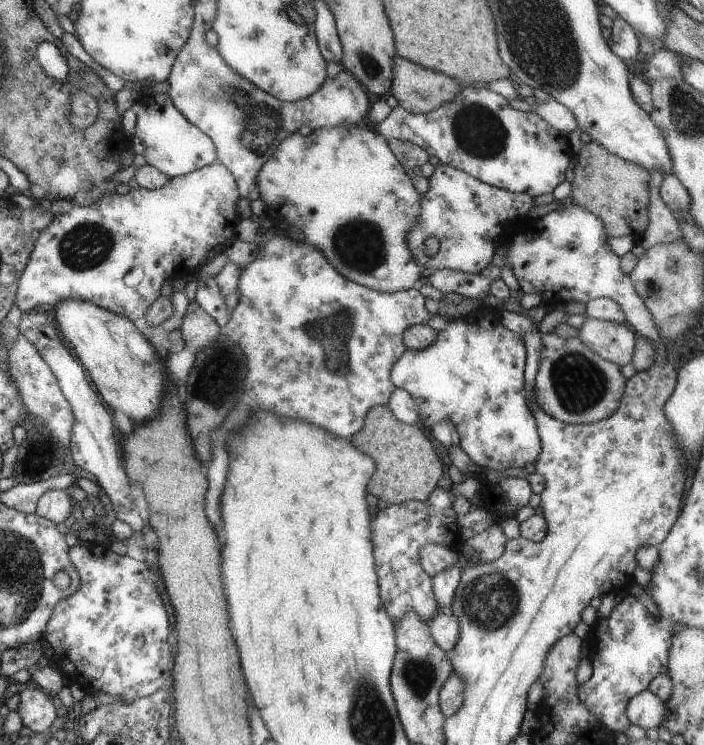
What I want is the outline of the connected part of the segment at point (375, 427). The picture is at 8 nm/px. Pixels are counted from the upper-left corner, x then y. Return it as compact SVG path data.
M375 405L367 410L361 430L349 438L351 444L369 455L375 462L375 472L365 490L387 504L419 501L429 498L443 475L443 464L437 459L437 446L420 425L410 425L393 418L386 405Z

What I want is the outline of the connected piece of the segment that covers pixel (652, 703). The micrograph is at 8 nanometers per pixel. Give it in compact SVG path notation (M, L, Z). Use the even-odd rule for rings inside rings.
M649 689L642 690L630 697L625 707L625 716L631 725L636 725L642 729L658 728L661 718L663 718L663 703Z

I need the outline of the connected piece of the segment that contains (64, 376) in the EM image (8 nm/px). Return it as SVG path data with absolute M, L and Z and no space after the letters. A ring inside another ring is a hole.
M35 309L24 311L21 313L17 326L19 326L19 332L25 337L25 340L33 345L35 352L39 354L39 358L51 369L63 396L71 407L74 420L69 436L71 460L73 460L76 468L94 474L96 484L103 489L103 492L109 498L109 502L111 502L114 518L125 521L131 527L132 532L139 533L143 530L145 522L140 518L131 502L129 486L127 486L127 474L123 470L123 462L119 460L115 438L113 438L115 428L111 423L113 420L111 411L106 405L99 402L95 390L91 388L91 384L85 378L85 372L83 372L81 364L69 354L65 345L63 346L64 342L61 342L59 336L57 336L58 328L53 326L53 322L45 314Z

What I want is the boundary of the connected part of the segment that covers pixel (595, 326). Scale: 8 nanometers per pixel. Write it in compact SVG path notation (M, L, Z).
M589 317L578 326L577 338L601 360L607 360L619 367L630 362L637 340L634 332L623 322Z

